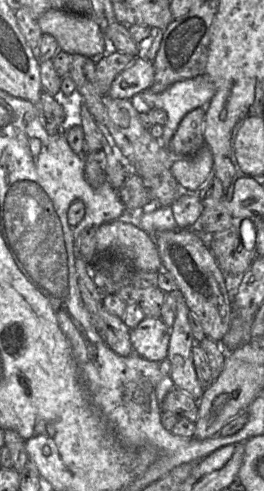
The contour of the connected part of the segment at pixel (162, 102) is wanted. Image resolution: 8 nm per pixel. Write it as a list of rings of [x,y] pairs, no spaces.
[[[203,73],[175,82],[158,94],[147,89],[135,95],[131,101],[139,108],[158,107],[166,111],[167,122],[163,125],[164,132],[159,142],[168,151],[171,139],[182,118],[196,108],[206,107],[214,94],[214,83]]]

